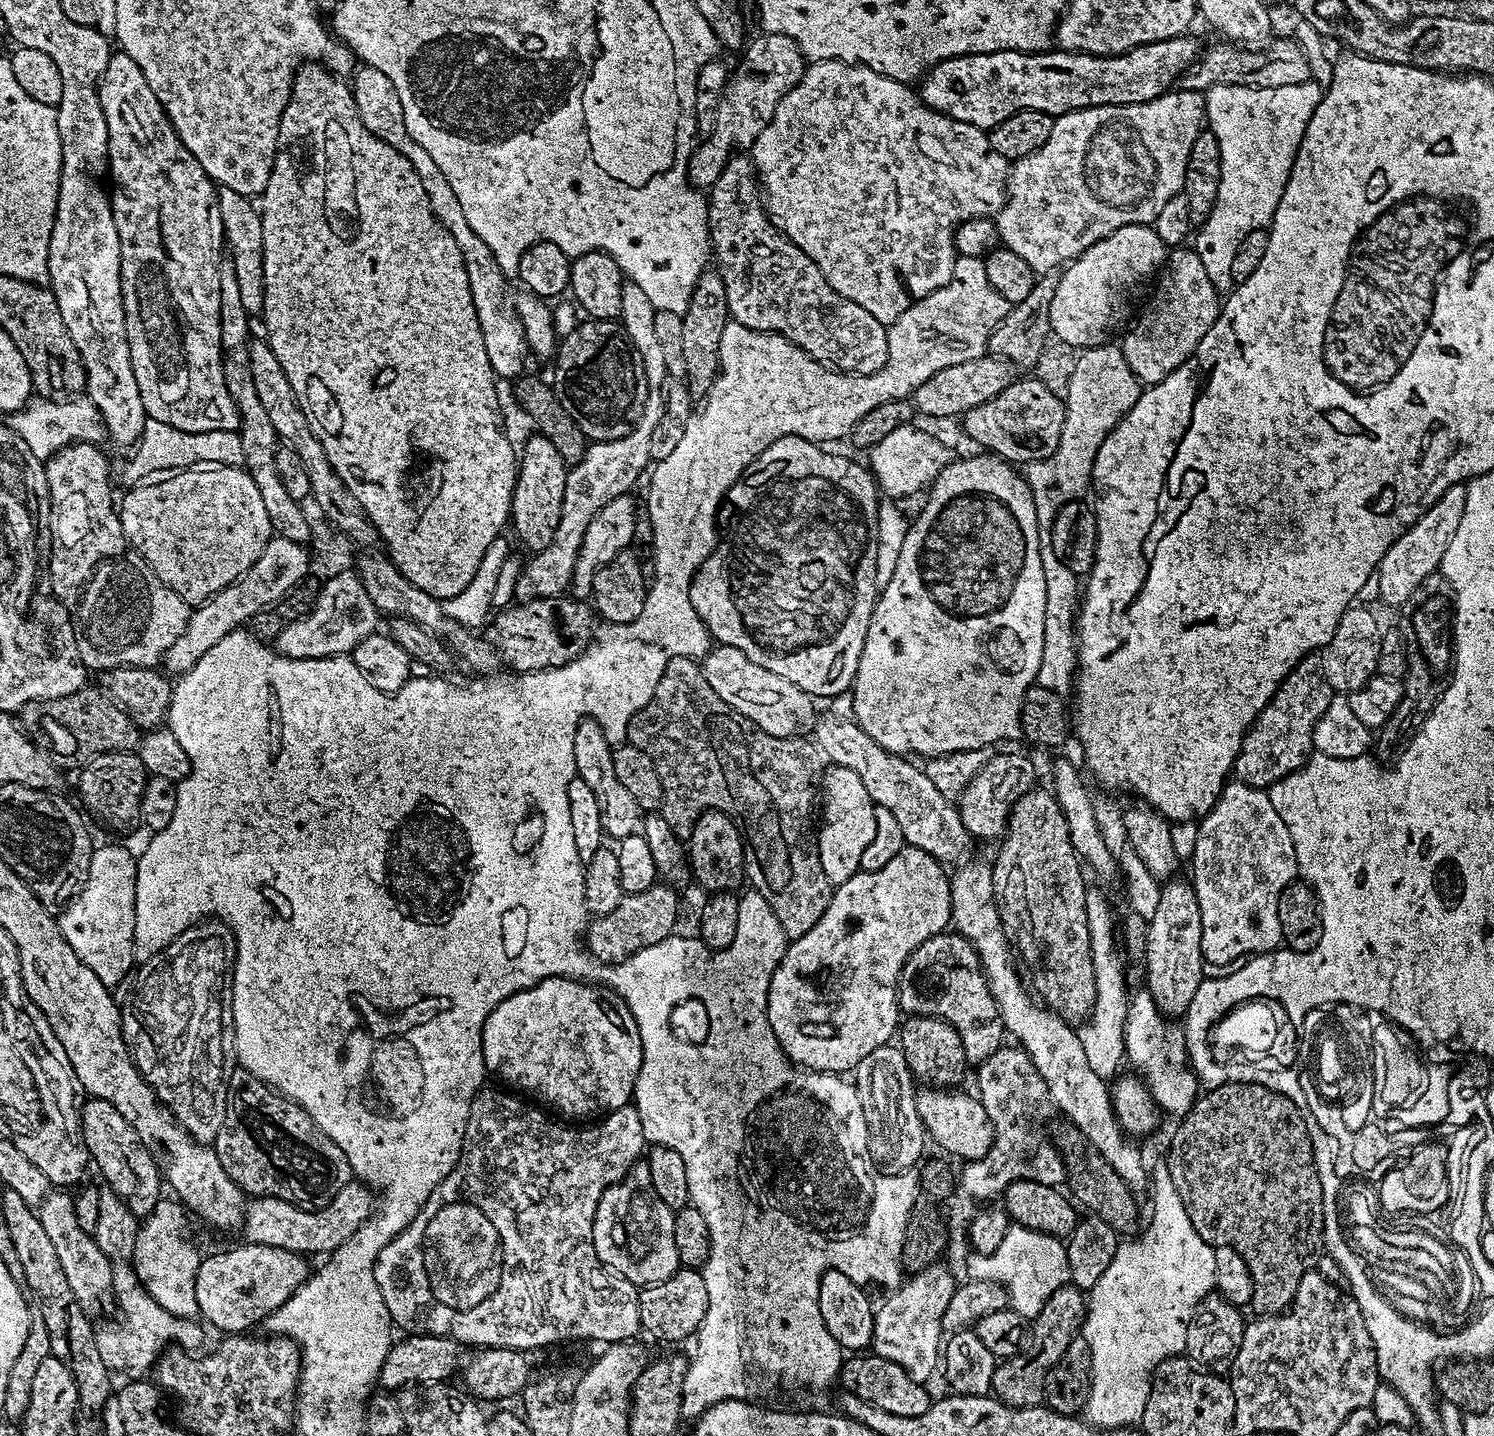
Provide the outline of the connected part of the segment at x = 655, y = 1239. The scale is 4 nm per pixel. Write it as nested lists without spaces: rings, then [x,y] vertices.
[[[635,1163],[618,1183],[606,1189],[597,1204],[593,1220],[593,1244],[598,1259],[617,1277],[637,1286],[657,1284],[670,1278],[682,1267],[678,1246],[674,1246],[675,1217],[674,1209],[658,1198],[650,1182],[647,1163]]]

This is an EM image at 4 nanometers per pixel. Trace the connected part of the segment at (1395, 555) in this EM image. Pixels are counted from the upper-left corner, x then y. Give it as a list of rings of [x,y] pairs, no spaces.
[[[1455,484],[1406,529],[1401,536],[1386,550],[1382,562],[1376,568],[1374,577],[1378,580],[1379,603],[1389,604],[1399,609],[1414,594],[1414,590],[1425,587],[1431,572],[1435,573],[1442,562],[1442,554],[1446,554],[1446,546],[1450,546],[1450,538],[1454,538],[1454,530],[1458,528],[1458,521],[1462,518],[1462,510],[1466,502],[1466,487],[1464,484]]]

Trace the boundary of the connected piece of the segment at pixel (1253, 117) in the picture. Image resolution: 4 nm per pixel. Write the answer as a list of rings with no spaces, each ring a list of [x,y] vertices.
[[[1305,82],[1302,84],[1291,84],[1290,86],[1278,86],[1277,88],[1251,88],[1248,84],[1215,84],[1214,87],[1209,88],[1204,96],[1204,114],[1206,117],[1207,131],[1214,134],[1216,139],[1216,145],[1220,151],[1220,181],[1218,182],[1218,194],[1216,195],[1216,201],[1212,207],[1212,213],[1206,218],[1206,222],[1199,225],[1198,231],[1200,232],[1196,236],[1196,245],[1194,245],[1194,251],[1196,252],[1202,266],[1208,275],[1212,278],[1229,277],[1230,262],[1234,258],[1236,248],[1241,242],[1247,238],[1252,232],[1258,232],[1267,229],[1272,223],[1272,215],[1274,210],[1278,206],[1278,202],[1282,196],[1282,190],[1286,182],[1288,181],[1288,171],[1292,169],[1292,163],[1296,157],[1296,151],[1302,140],[1302,134],[1312,115],[1314,110],[1318,106],[1322,95],[1321,85],[1312,84],[1313,82]]]

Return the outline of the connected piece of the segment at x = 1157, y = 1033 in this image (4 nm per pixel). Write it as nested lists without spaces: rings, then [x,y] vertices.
[[[1140,990],[1137,996],[1135,993],[1128,1001],[1128,1013],[1124,1023],[1124,1055],[1127,1063],[1129,1065],[1132,1063],[1136,1067],[1133,1068],[1135,1075],[1143,1080],[1152,1094],[1152,1099],[1167,1115],[1169,1112],[1170,1115],[1176,1116],[1175,1118],[1183,1118],[1188,1112],[1192,1111],[1198,1099],[1198,1091],[1196,1092],[1198,1081],[1196,1073],[1192,1070],[1192,1065],[1188,1062],[1184,1029],[1179,1023],[1173,1022],[1158,1010],[1154,998],[1147,990]]]

